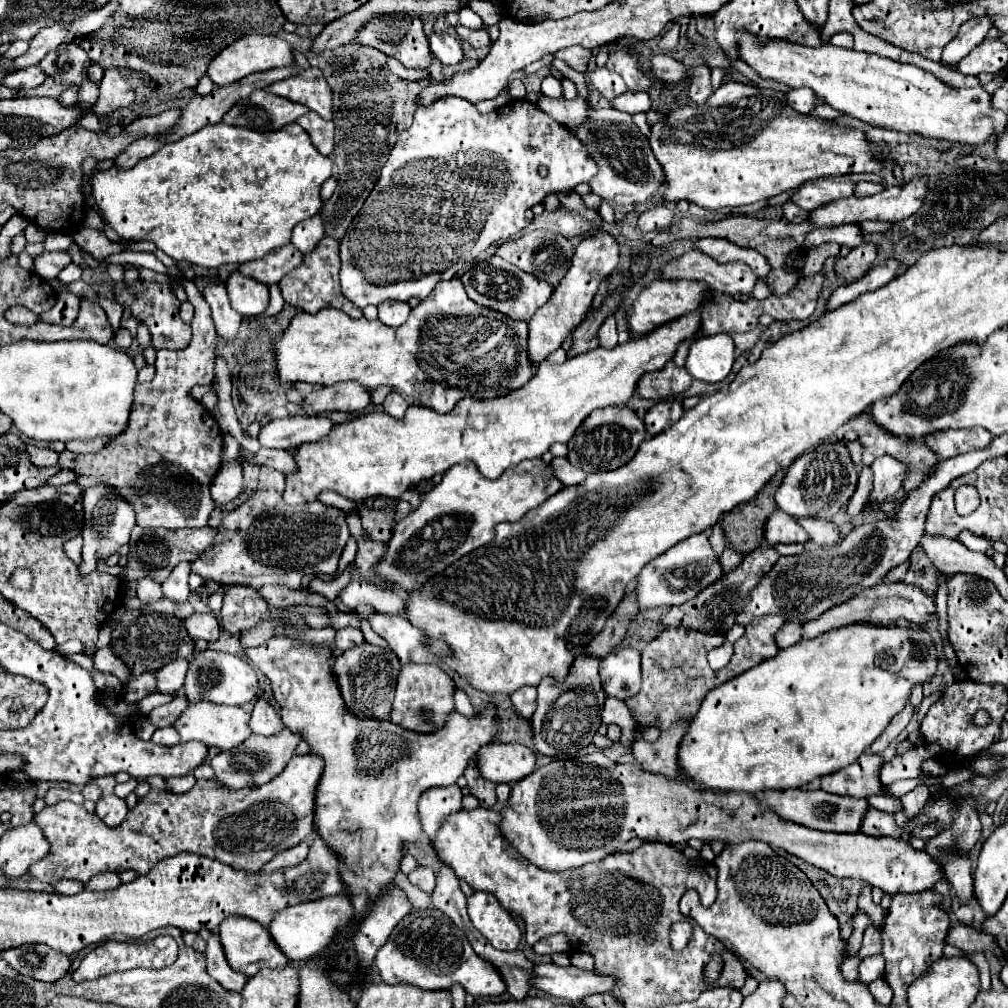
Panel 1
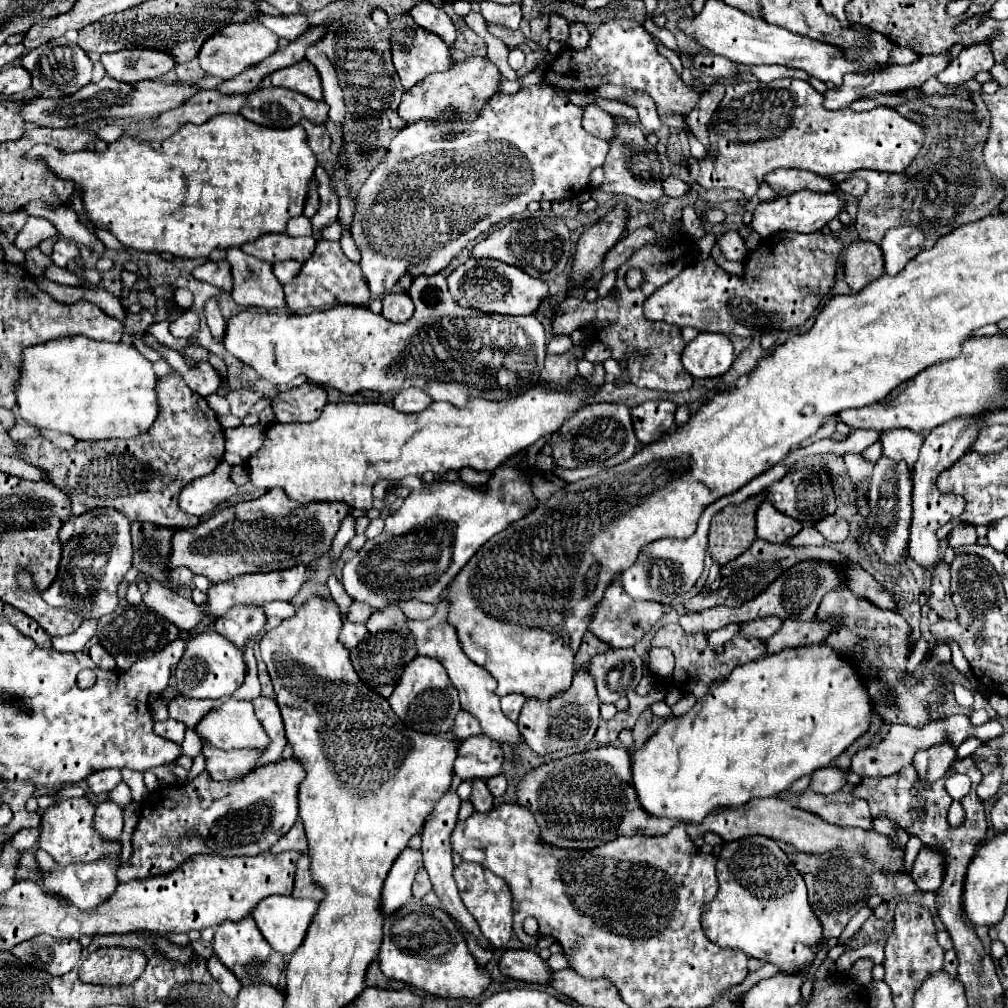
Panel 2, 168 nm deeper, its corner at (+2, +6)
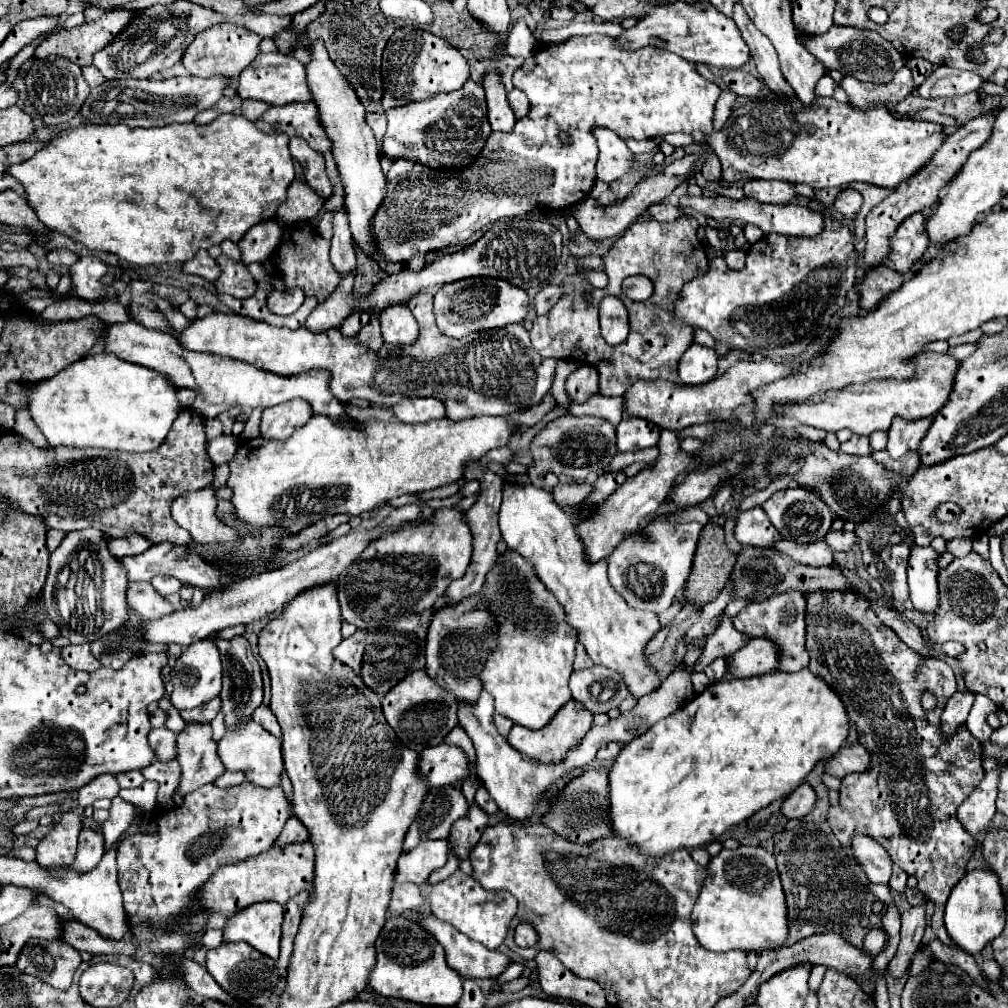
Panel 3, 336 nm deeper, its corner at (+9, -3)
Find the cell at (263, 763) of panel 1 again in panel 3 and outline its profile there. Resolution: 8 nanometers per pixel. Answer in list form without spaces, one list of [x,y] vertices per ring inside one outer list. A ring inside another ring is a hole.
[[[187,724],[185,730],[177,736],[177,762],[181,766],[181,782],[177,786],[177,792],[181,796],[197,790],[199,786],[215,782],[223,772],[223,762],[215,756],[215,740],[211,738],[211,726],[209,724]]]

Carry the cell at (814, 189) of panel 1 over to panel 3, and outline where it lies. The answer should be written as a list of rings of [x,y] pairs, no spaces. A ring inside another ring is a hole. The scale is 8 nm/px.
[[[753,180],[753,182],[745,182],[743,190],[749,198],[771,204],[789,204],[797,194],[795,186],[783,180]]]

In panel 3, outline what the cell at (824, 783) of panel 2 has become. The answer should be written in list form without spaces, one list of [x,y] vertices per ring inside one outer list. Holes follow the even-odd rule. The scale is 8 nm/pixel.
[[[803,782],[791,796],[785,798],[781,812],[787,818],[803,818],[805,814],[811,812],[811,808],[815,806],[815,802],[817,802],[815,790],[807,782]]]

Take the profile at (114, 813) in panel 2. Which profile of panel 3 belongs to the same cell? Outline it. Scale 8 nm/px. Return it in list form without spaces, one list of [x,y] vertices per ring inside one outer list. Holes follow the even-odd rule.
[[[83,828],[79,834],[79,850],[73,864],[73,870],[77,872],[89,872],[97,866],[105,852],[105,838],[101,832],[93,828]]]

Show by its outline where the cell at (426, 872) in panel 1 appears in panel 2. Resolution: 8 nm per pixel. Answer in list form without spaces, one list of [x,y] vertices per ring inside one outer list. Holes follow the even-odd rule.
[[[420,869],[420,871],[416,873],[414,885],[412,885],[412,897],[414,897],[414,899],[422,899],[430,889],[432,889],[432,885],[430,885],[428,873],[426,873],[426,869]]]

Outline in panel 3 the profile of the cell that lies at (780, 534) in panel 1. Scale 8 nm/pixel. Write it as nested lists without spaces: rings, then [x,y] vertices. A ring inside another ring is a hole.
[[[759,506],[739,516],[735,524],[735,538],[743,546],[761,546],[761,548],[769,548],[777,540],[781,540],[777,530],[773,530],[773,524],[769,522],[767,514]]]

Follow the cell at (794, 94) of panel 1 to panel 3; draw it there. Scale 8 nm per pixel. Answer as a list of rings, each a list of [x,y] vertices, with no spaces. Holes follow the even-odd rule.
[[[903,66],[901,70],[897,70],[897,74],[893,74],[893,80],[887,84],[857,82],[855,78],[845,76],[841,80],[841,88],[849,98],[849,106],[857,110],[871,110],[873,106],[883,106],[885,110],[889,110],[889,114],[899,114],[897,104],[915,90],[915,82],[911,70]]]

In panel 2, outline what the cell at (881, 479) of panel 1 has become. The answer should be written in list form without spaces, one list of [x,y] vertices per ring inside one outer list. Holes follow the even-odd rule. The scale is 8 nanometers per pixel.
[[[892,429],[888,433],[882,433],[884,455],[894,461],[906,461],[910,467],[916,463],[922,443],[924,435],[912,433],[910,429]]]

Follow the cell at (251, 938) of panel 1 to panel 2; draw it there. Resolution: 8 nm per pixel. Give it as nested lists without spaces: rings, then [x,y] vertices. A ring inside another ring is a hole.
[[[246,917],[244,921],[232,923],[226,921],[216,927],[214,935],[214,955],[238,977],[242,985],[256,985],[256,983],[270,983],[278,985],[278,979],[284,971],[284,957],[282,953],[276,953],[262,937],[260,929],[256,929],[256,923],[252,917]]]

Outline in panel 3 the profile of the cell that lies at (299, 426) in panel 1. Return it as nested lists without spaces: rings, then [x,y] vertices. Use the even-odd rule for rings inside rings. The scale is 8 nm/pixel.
[[[217,436],[207,442],[207,454],[215,466],[229,464],[237,454],[239,440],[235,436]]]

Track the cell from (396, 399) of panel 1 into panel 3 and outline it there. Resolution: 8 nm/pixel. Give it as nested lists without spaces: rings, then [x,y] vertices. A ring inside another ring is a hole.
[[[405,398],[393,406],[397,420],[401,422],[429,422],[445,416],[445,406],[437,398]]]

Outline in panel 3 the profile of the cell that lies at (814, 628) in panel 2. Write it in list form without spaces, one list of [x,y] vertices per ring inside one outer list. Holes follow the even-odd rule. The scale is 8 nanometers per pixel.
[[[751,638],[751,642],[747,642],[745,648],[729,656],[727,670],[733,670],[733,674],[727,674],[727,676],[749,678],[749,676],[775,672],[779,662],[777,652],[779,648],[771,638]]]

